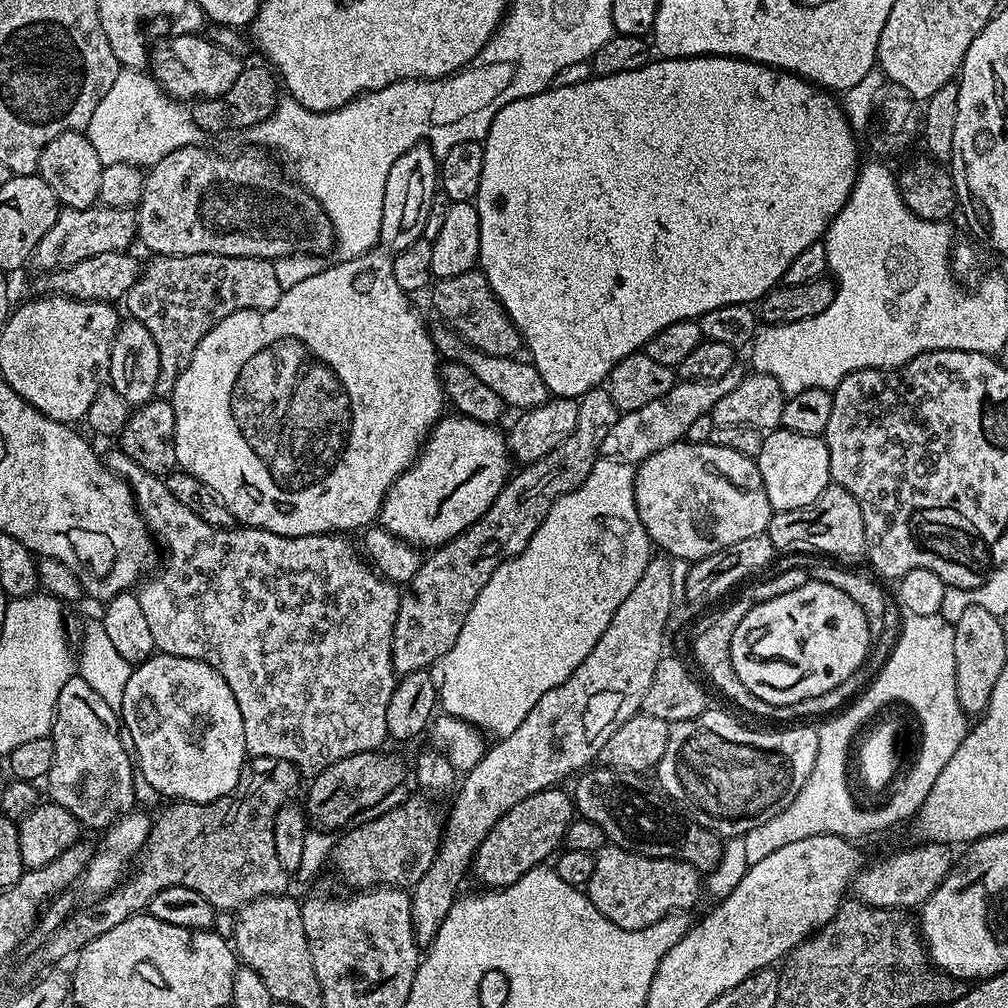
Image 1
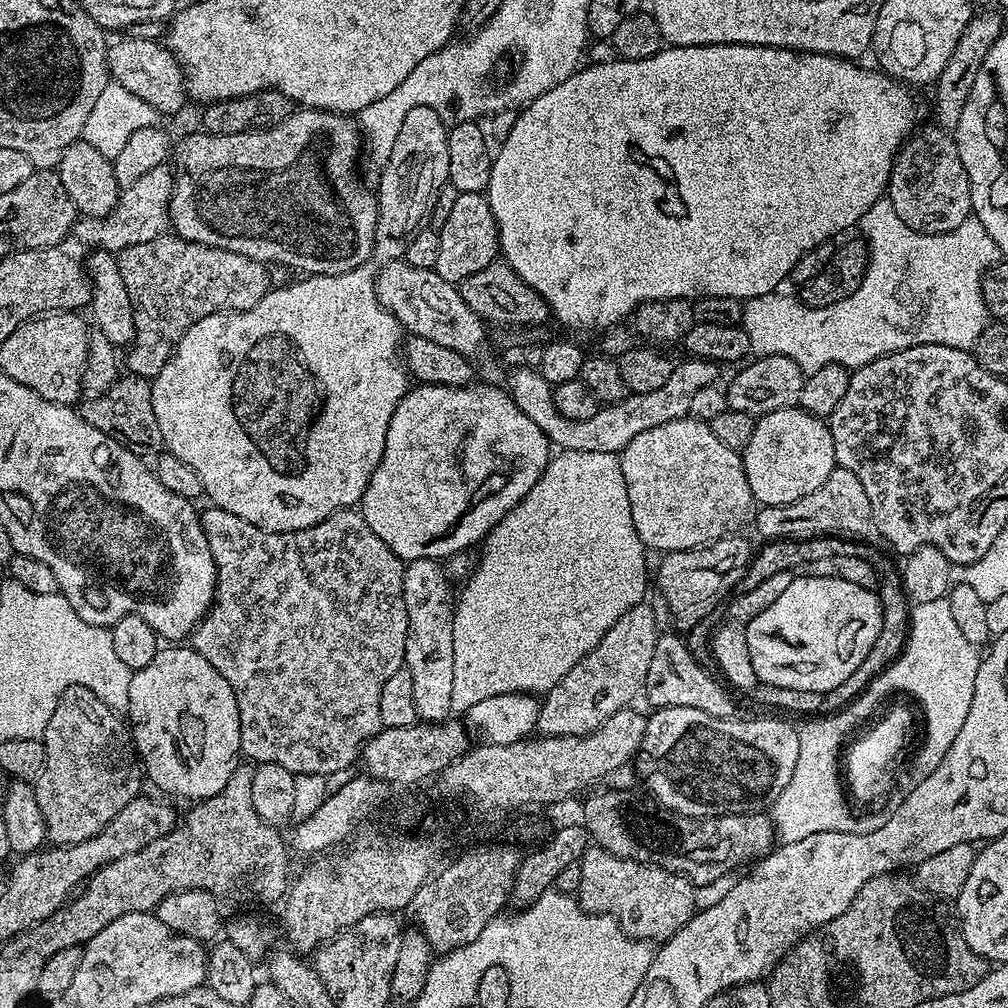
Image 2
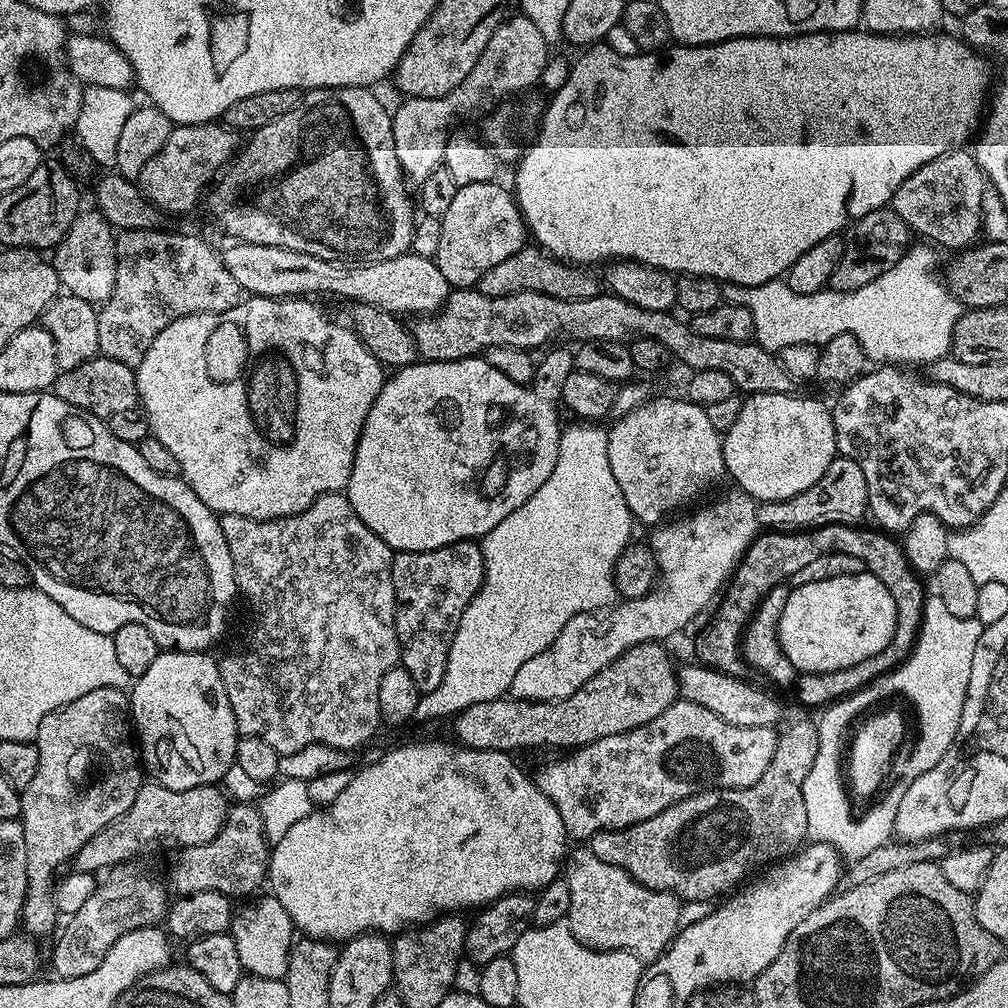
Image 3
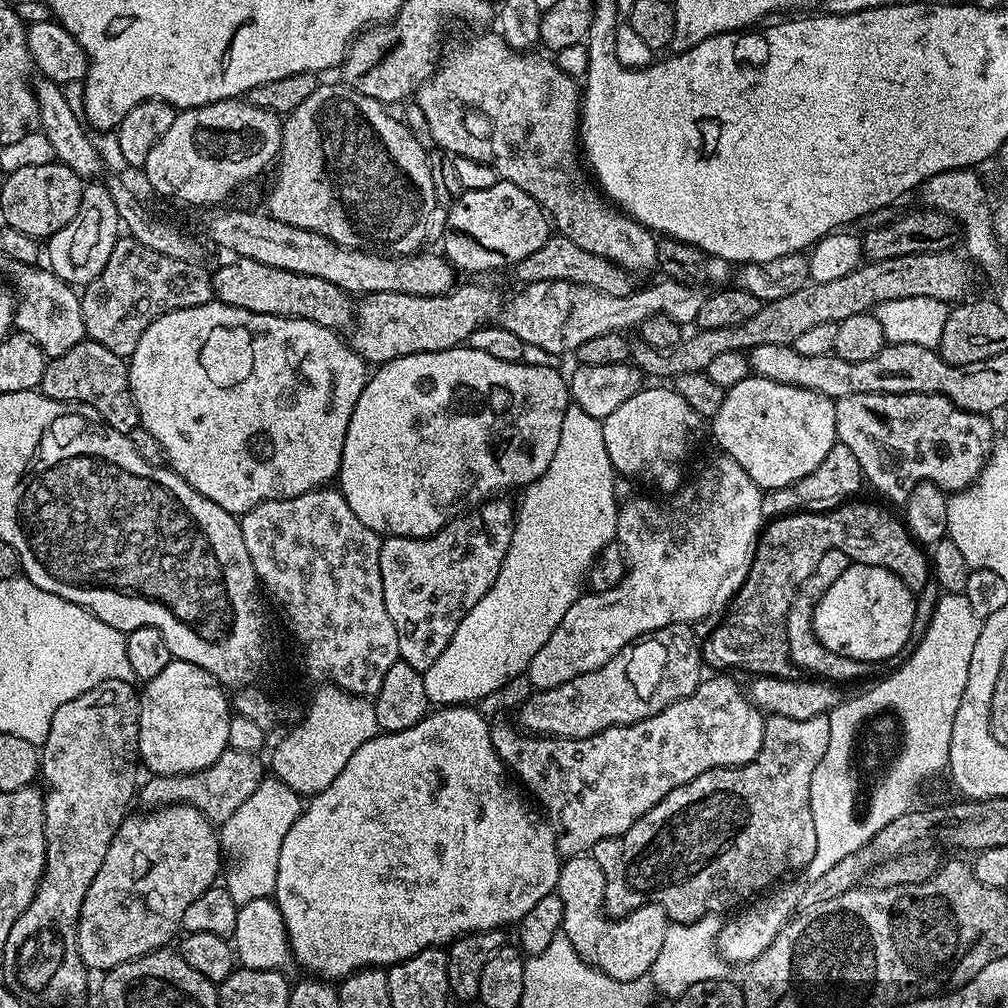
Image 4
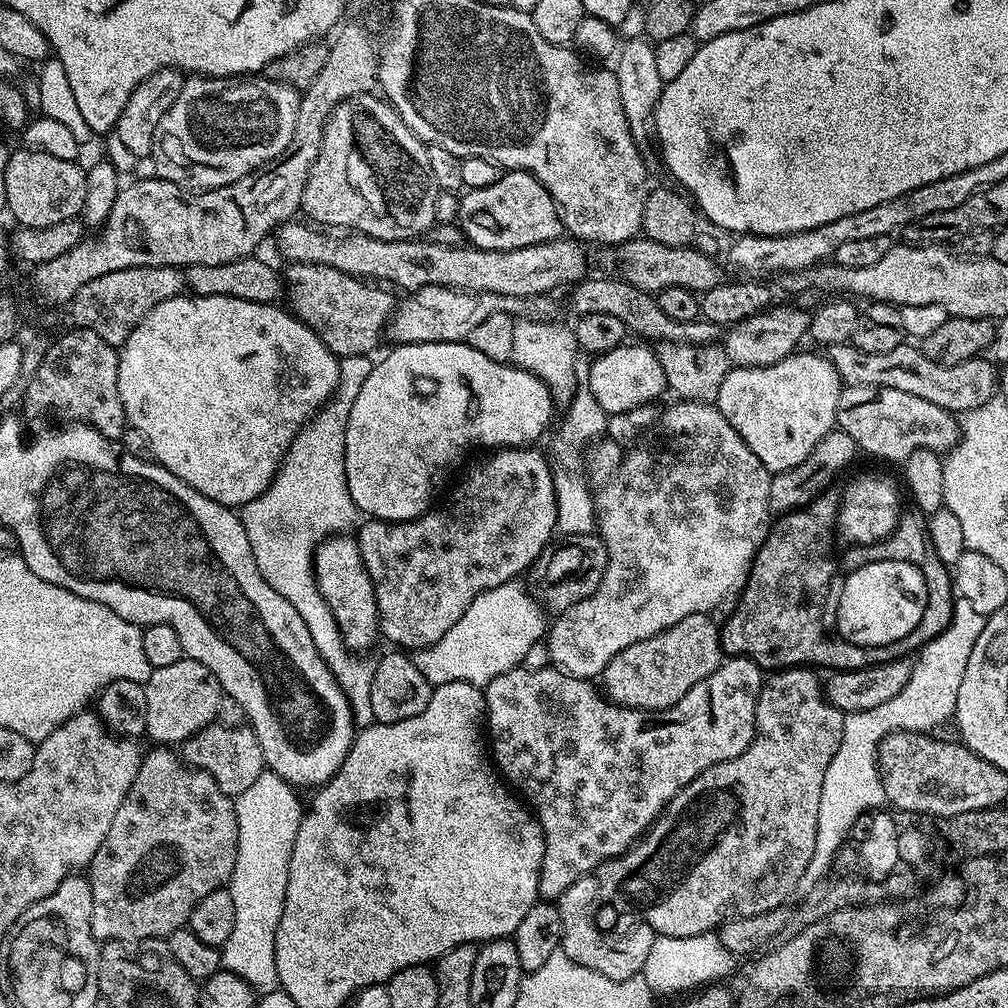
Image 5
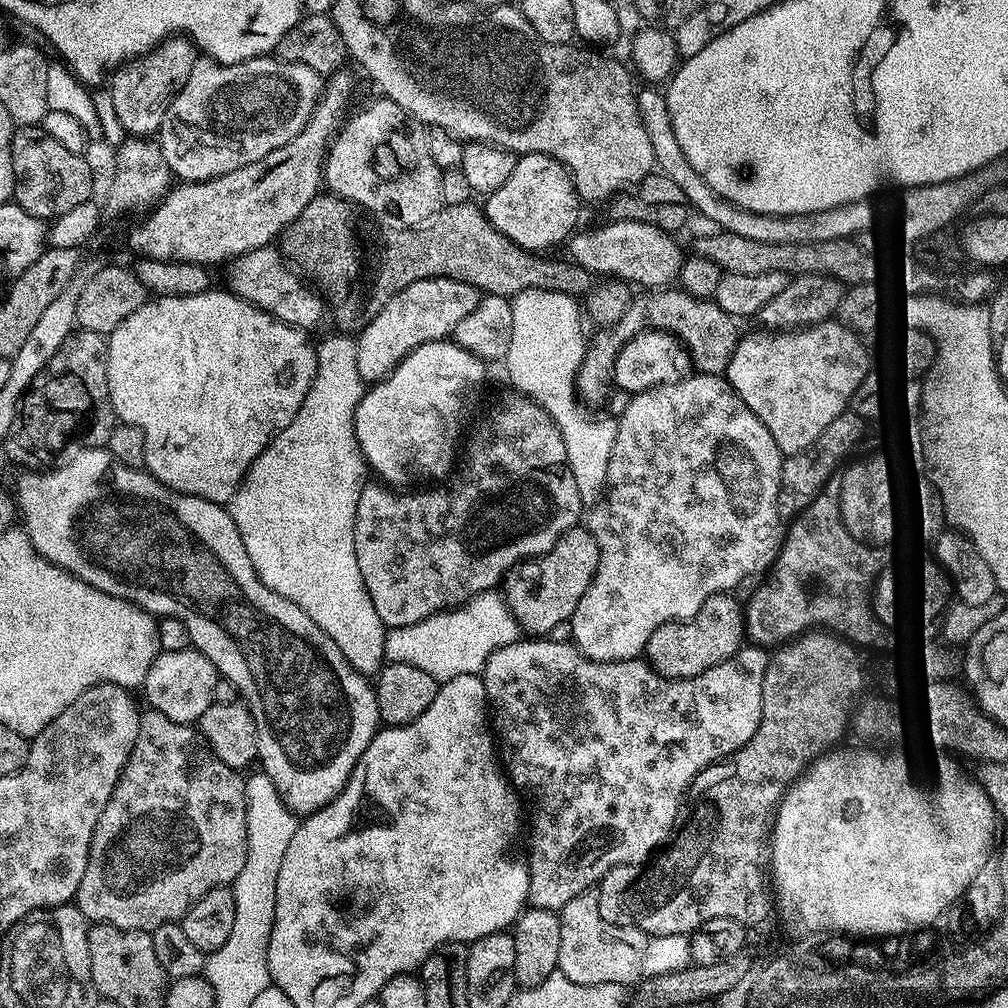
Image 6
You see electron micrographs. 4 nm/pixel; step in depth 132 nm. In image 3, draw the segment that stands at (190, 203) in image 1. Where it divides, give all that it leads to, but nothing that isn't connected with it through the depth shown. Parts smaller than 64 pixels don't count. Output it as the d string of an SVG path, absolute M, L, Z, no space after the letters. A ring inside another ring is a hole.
M314 88L305 91L298 106L282 118L274 118L270 126L262 126L247 137L248 145L233 156L230 163L219 173L218 182L211 185L206 196L208 212L220 223L220 228L231 239L245 244L284 247L286 250L301 251L315 258L337 260L352 264L382 262L384 259L398 258L407 253L412 246L412 231L416 229L417 217L414 212L414 200L408 197L409 181L404 174L404 167L398 162L398 150L394 150L394 130L392 129L392 112L384 109L384 104L375 96L375 91L368 88Z

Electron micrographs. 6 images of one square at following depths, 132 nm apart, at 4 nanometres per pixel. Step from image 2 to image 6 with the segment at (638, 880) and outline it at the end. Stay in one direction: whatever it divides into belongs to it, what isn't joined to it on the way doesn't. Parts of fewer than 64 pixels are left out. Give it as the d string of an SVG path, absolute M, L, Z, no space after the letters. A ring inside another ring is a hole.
M589 890L578 894L578 898L570 898L566 906L559 909L560 925L562 935L558 946L557 969L570 982L578 982L578 986L598 986L599 984L623 984L632 986L644 976L643 963L649 935L647 932L631 928L630 926L618 926L606 922L598 910L598 898L596 892Z

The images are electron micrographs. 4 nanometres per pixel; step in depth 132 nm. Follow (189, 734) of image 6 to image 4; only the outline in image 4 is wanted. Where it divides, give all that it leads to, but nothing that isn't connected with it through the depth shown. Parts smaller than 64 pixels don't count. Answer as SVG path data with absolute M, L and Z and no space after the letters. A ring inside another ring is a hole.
M165 804L162 808L140 810L137 816L125 816L82 902L76 937L84 965L90 970L96 971L97 968L97 973L103 974L114 966L122 966L122 962L130 962L171 945L168 943L172 935L174 940L181 931L182 914L186 914L190 902L206 894L206 890L217 883L220 852L222 856L222 845L212 821L189 804Z

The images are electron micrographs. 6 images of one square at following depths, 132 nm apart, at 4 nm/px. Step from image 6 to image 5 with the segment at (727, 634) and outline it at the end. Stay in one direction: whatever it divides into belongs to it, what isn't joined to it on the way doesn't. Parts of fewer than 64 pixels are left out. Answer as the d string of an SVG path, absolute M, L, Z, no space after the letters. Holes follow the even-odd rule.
M707 612L690 614L690 618L682 618L682 622L642 642L634 642L634 646L626 646L626 650L614 654L602 673L603 695L614 704L621 704L624 708L638 708L641 712L660 712L663 708L674 706L693 686L702 682L702 678L714 674L722 663L720 628L712 618Z

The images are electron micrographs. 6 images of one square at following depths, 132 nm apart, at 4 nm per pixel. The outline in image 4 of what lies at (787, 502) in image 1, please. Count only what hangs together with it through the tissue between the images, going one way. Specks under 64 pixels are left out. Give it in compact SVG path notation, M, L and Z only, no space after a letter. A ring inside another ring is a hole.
M755 374L748 375L745 380L725 391L722 406L718 414L711 417L710 424L719 451L734 458L734 462L738 462L738 466L742 466L742 470L746 470L746 474L750 474L750 478L754 478L762 490L789 488L794 482L806 478L806 474L813 472L838 442L835 400L814 390L770 382L770 378Z

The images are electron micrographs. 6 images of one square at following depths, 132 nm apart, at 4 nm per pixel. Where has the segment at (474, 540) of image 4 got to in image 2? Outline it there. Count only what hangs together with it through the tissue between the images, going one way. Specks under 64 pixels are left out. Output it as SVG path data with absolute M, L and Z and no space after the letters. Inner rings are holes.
M409 560L404 565L402 594L408 615L404 667L407 668L410 678L414 678L414 710L417 717L426 724L438 724L441 720L449 719L454 712L450 698L450 693L454 691L454 622L452 620L456 617L458 596L455 591L452 593L451 582L453 583L441 561Z

